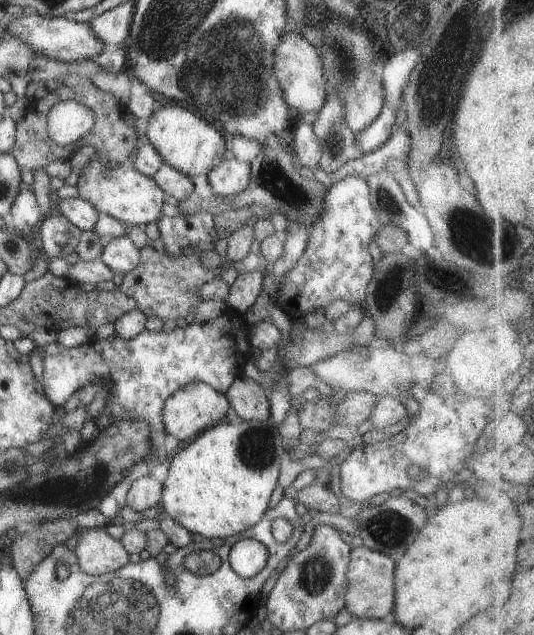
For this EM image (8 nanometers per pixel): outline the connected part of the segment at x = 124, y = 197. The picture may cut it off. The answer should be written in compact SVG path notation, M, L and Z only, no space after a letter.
M91 158L72 178L77 196L90 203L98 214L103 213L125 225L140 228L156 222L162 215L160 207L164 201L163 191L151 177L146 177L134 168L124 171L120 165L106 165L102 159Z

